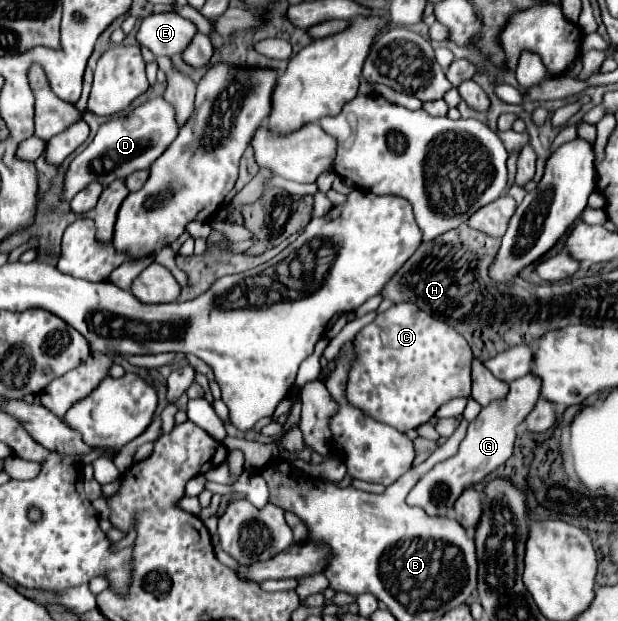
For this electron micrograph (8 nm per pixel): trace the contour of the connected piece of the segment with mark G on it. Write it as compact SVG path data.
M526 375L508 383L510 389L506 397L490 403L486 409L482 407L480 415L468 423L468 433L462 439L458 453L440 461L424 477L420 477L420 481L412 487L406 501L410 505L422 507L426 515L450 517L458 495L462 495L466 487L476 487L478 483L484 481L486 475L490 475L492 471L496 471L500 465L504 465L510 459L514 439L516 439L516 427L526 419L530 409L534 409L534 403L540 399L538 383L540 383L538 377L534 375Z

